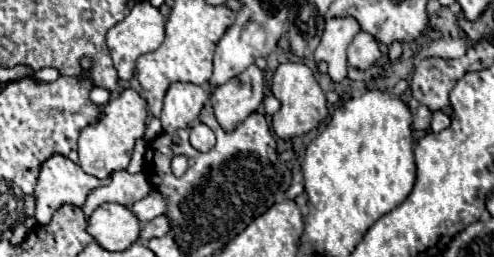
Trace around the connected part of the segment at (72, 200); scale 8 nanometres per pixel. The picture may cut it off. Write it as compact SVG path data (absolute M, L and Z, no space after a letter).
M51 156L47 162L43 162L41 166L41 172L39 172L39 182L37 182L37 188L35 188L35 196L37 196L37 212L35 212L35 220L37 224L49 224L51 222L51 216L63 206L63 204L71 204L71 206L77 206L77 208L83 208L85 206L85 200L87 196L103 186L105 182L87 174L79 164L71 162L69 158L65 156Z

